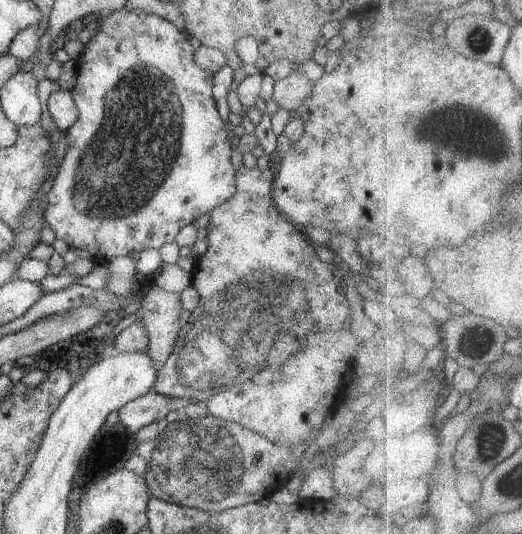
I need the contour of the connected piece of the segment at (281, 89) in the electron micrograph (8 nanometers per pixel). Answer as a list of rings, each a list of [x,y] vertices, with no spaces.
[[[293,72],[286,78],[274,81],[274,99],[281,108],[297,111],[300,105],[312,94],[313,83],[299,72]]]

